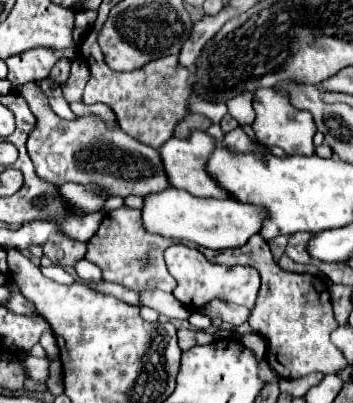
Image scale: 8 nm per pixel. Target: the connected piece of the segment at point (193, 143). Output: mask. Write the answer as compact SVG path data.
M194 130L188 140L178 140L178 138L168 140L160 148L160 154L162 154L164 168L166 168L170 184L174 188L182 188L186 192L192 192L194 196L228 198L228 192L206 172L206 162L208 162L208 156L214 152L214 148L216 148L216 140L210 138L206 132L200 132L200 130Z

